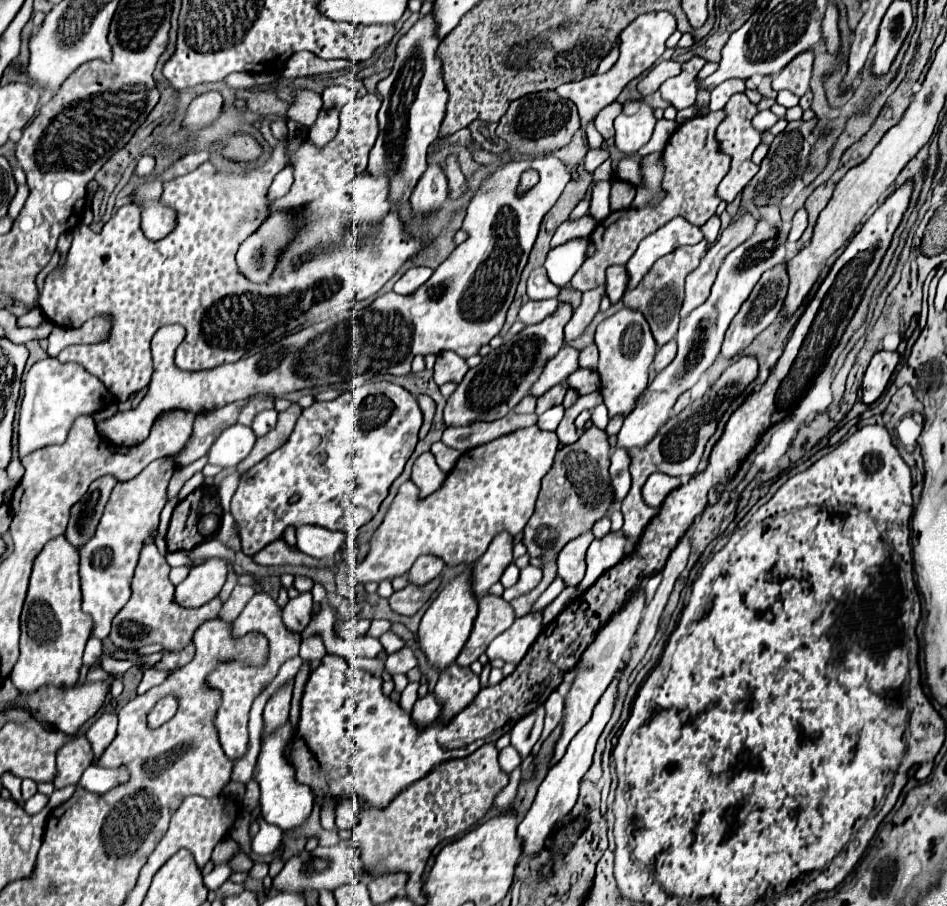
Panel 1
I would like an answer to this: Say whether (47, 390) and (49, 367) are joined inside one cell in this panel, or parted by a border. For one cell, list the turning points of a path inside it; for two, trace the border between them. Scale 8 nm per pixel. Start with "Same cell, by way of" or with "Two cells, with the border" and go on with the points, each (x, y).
Same cell, by way of (47, 379)

